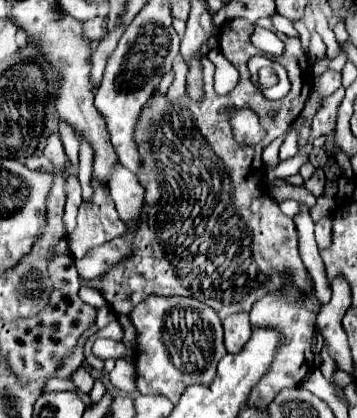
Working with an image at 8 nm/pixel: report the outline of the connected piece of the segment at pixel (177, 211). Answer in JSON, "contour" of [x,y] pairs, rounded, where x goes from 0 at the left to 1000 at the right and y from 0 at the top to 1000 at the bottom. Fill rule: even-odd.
{"contour":[[[748,41],[720,55],[647,45],[619,65],[613,117],[669,170],[669,199],[647,222],[602,222],[602,156],[569,141],[569,242],[546,246],[524,227],[473,242],[462,222],[434,218],[401,256],[378,309],[378,337],[401,380],[389,433],[412,457],[412,476],[401,524],[378,557],[378,605],[367,620],[317,639],[300,663],[227,672],[232,682],[277,691],[322,749],[361,754],[367,739],[417,706],[513,706],[580,725],[602,739],[613,763],[630,763],[647,749],[697,749],[714,720],[754,701],[782,701],[804,682],[821,682],[838,696],[838,725],[849,734],[877,749],[899,744],[899,725],[882,730],[871,720],[871,663],[849,624],[838,624],[826,533],[737,462],[731,419],[703,400],[709,376],[731,376],[737,342],[720,352],[669,352],[653,333],[641,280],[630,275],[641,256],[703,256],[725,270],[754,323],[748,333],[770,333],[832,285],[871,222],[877,170],[838,112],[838,89],[804,89],[793,79],[776,89],[798,103],[798,127],[759,141],[804,165],[815,218],[782,242],[754,242],[720,218],[697,194],[686,151],[709,132],[731,132],[697,98],[714,60],[765,74],[765,55]],[[714,471],[737,476],[725,510],[703,510],[697,500]]]}

